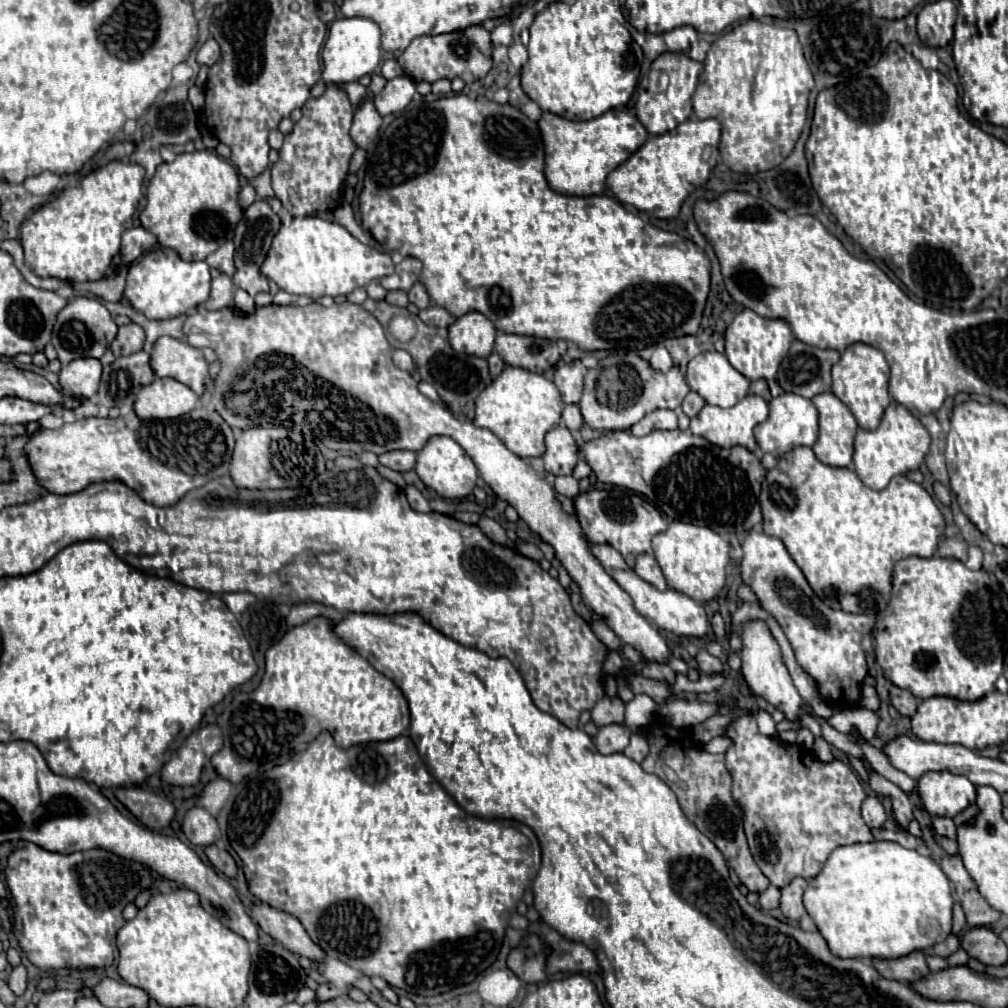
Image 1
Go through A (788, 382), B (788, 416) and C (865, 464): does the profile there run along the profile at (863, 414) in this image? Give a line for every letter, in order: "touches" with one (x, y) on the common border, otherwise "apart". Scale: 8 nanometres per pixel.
A: touches (830, 372)
B: apart
C: touches (880, 420)

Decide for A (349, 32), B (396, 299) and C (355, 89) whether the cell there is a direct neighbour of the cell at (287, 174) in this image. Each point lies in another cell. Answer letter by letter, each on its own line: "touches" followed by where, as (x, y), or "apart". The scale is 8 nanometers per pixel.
A: touches (324, 90)
B: apart
C: touches (345, 94)

